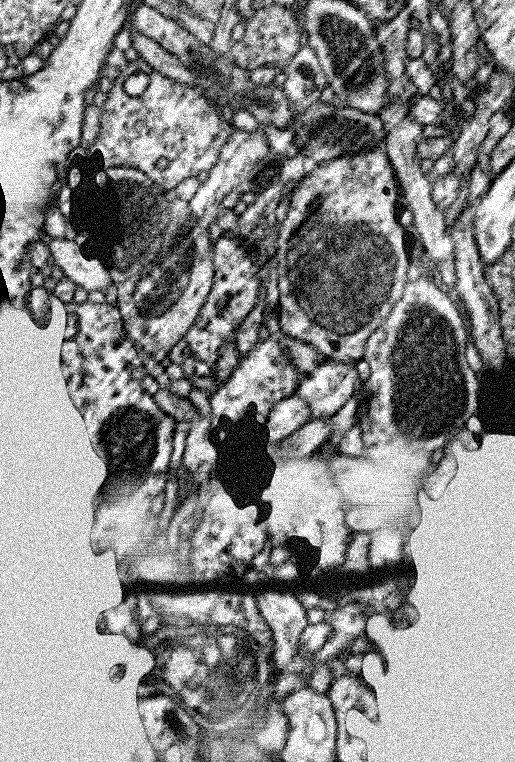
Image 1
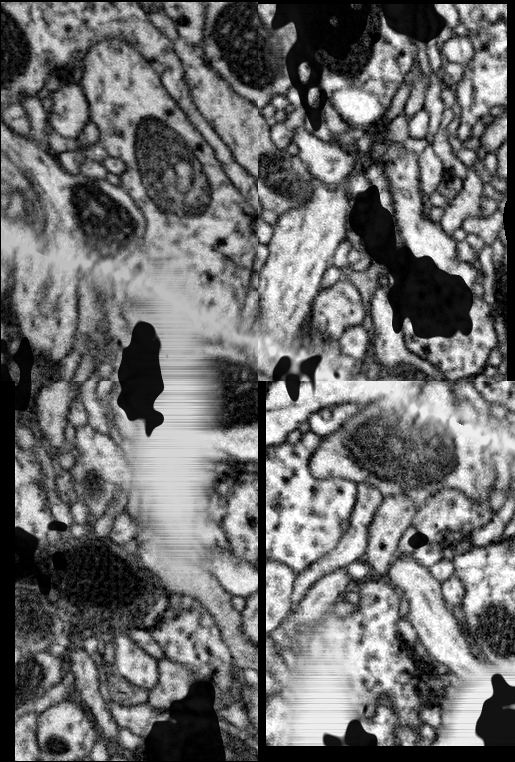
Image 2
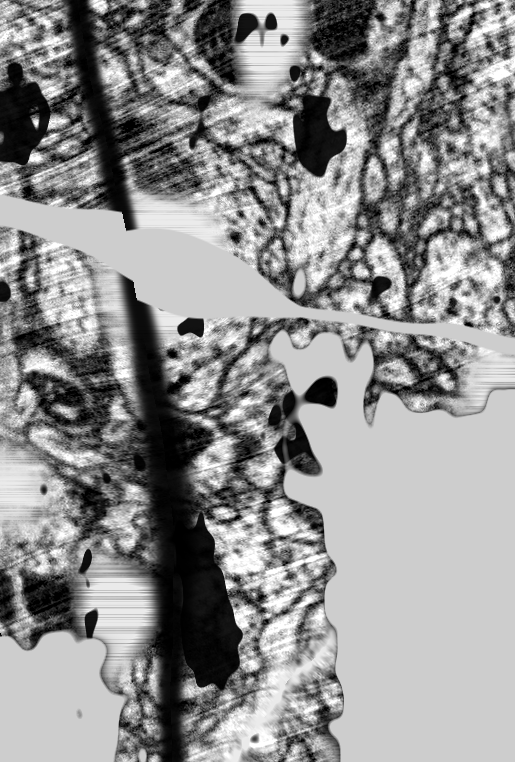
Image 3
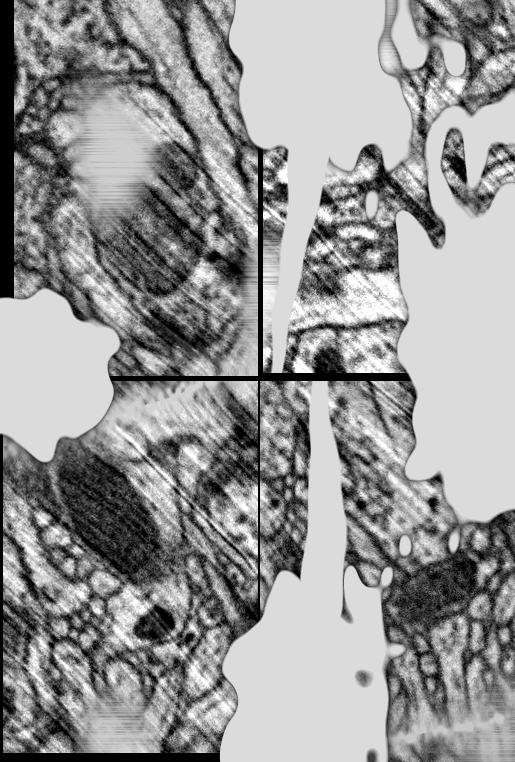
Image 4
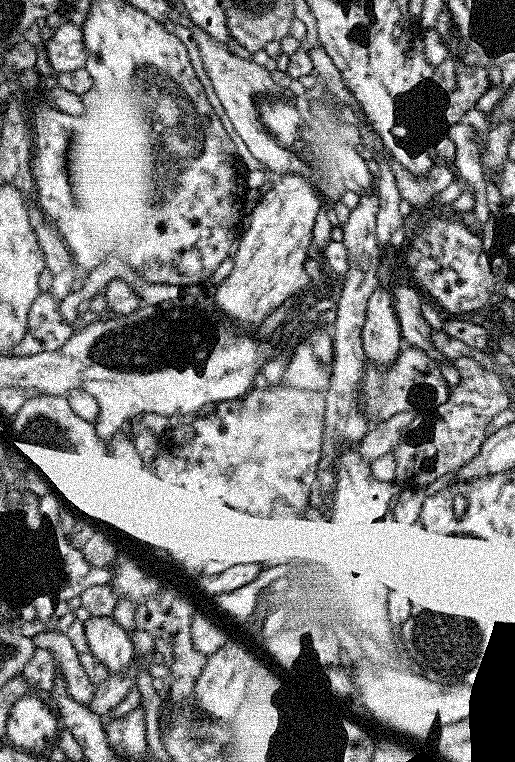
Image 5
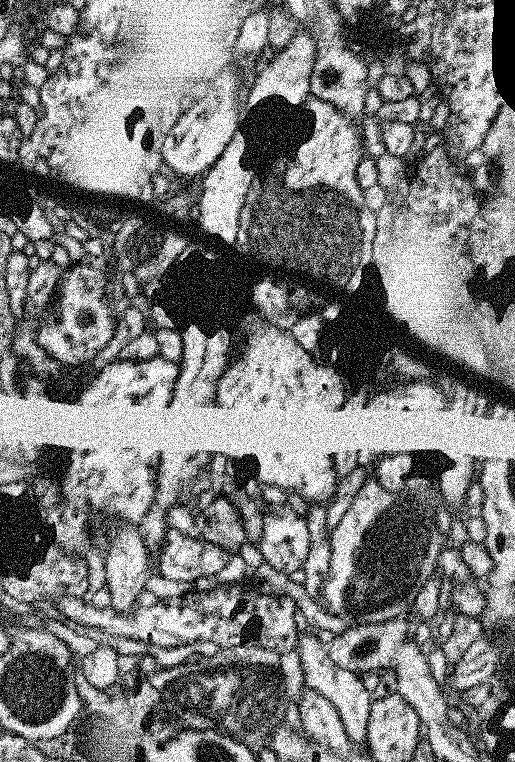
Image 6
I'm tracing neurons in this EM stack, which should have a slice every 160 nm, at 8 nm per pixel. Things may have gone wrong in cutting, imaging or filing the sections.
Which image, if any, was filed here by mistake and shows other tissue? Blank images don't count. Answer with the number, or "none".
none

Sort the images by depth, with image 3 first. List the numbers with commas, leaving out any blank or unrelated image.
3, 2, 5, 4, 6, 1

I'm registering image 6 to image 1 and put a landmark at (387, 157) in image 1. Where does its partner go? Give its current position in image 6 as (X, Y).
(334, 135)

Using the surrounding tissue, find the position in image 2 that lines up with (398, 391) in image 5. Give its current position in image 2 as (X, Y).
(433, 449)

